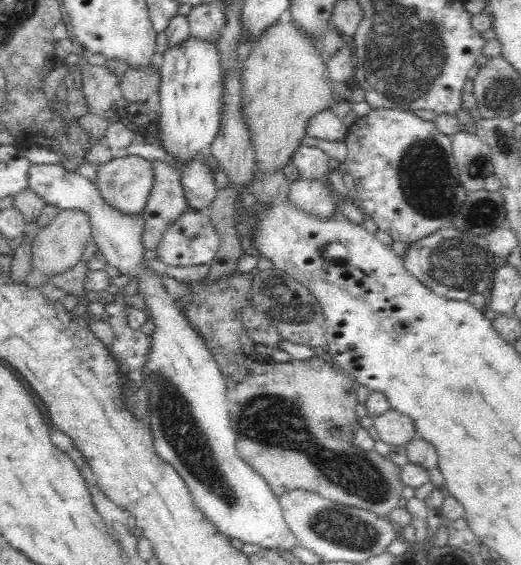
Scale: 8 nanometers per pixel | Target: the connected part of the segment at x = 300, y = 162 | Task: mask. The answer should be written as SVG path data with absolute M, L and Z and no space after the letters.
M301 145L291 158L291 162L299 172L299 178L320 181L321 178L327 176L329 159L327 153L319 147Z

